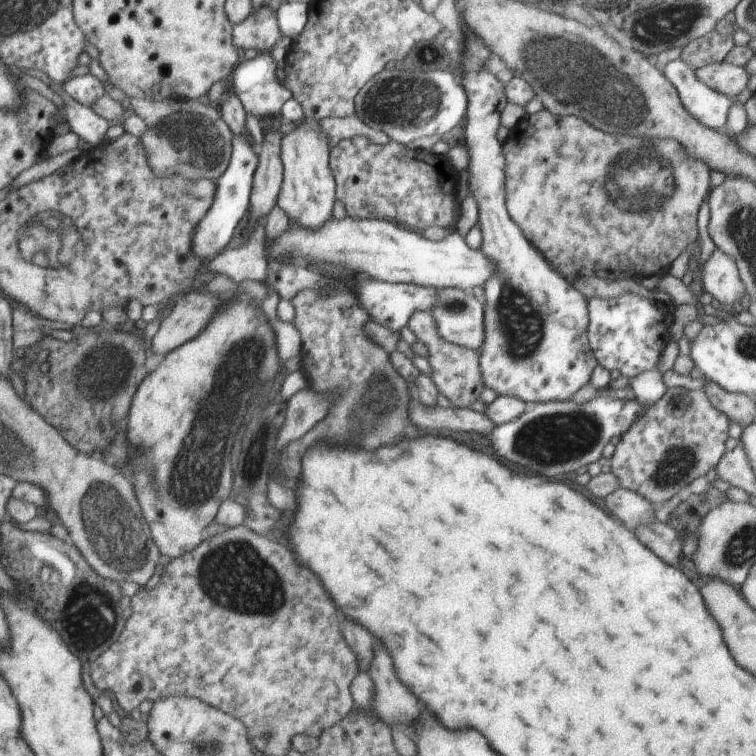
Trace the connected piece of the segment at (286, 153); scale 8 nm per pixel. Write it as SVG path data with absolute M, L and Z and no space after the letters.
M303 118L296 122L288 134L283 134L281 144L281 160L284 162L284 181L278 196L278 206L293 220L297 226L305 226L307 230L323 228L333 217L333 202L335 202L336 184L333 184L333 169L330 165L332 145L329 136L321 132L321 126L313 118Z

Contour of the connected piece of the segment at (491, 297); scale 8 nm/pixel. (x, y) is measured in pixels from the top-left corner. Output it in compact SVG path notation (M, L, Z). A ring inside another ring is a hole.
M465 25L464 42L459 44L462 52L451 62L459 66L461 82L464 82L464 90L468 91L468 117L465 118L463 127L460 129L460 136L467 148L467 188L469 194L475 199L478 221L481 232L480 251L485 258L493 260L497 266L497 272L482 286L485 304L483 304L483 344L478 350L480 372L484 382L484 389L491 389L499 396L515 396L523 400L527 405L539 402L561 402L569 400L581 386L589 382L589 378L597 361L593 358L592 349L587 344L587 299L580 292L573 290L568 283L557 272L550 270L545 264L545 258L526 239L520 227L513 222L508 214L507 206L503 206L503 155L501 146L497 142L497 124L499 124L499 112L507 99L503 96L503 86L499 80L485 70L481 70L481 64L486 62L492 54L487 46L477 38ZM515 280L539 280L541 288L545 292L545 304L541 306L530 306L529 300L515 291Z

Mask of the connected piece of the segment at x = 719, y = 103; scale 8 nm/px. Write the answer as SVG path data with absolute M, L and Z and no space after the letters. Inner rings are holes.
M680 57L665 64L663 70L665 78L669 79L677 94L680 94L684 109L703 126L722 130L733 103L728 95L699 82L693 74L694 70Z

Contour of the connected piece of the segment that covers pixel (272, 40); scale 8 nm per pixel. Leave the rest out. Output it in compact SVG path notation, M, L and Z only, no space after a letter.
M263 6L241 24L233 26L233 40L237 48L270 52L279 45L282 30L279 28L278 12L271 6Z

